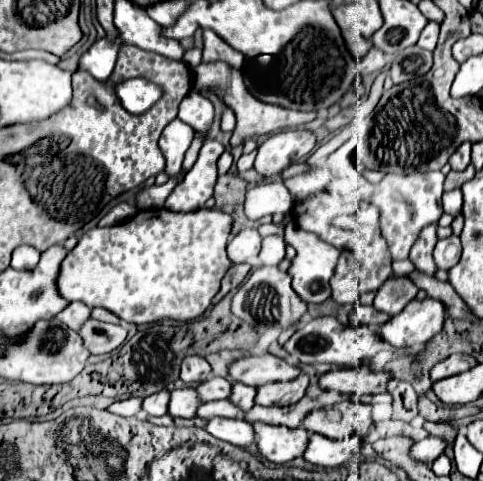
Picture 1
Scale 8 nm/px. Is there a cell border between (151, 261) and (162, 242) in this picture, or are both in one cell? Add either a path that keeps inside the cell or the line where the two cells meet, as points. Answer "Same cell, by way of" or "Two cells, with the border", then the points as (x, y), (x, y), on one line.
Same cell, by way of (155, 244)

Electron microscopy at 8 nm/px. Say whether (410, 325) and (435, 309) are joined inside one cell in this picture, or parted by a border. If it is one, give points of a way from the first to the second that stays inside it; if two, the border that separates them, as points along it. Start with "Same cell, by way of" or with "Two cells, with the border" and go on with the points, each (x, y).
Same cell, by way of (422, 317)

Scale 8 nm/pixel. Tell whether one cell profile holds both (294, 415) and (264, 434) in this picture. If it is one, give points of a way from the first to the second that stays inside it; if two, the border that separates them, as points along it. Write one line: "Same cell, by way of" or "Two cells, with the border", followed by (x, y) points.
Two cells, with the border (252, 424), (254, 422), (263, 422), (267, 423), (267, 425), (289, 427), (289, 429), (292, 430), (299, 429), (299, 427), (303, 428)

